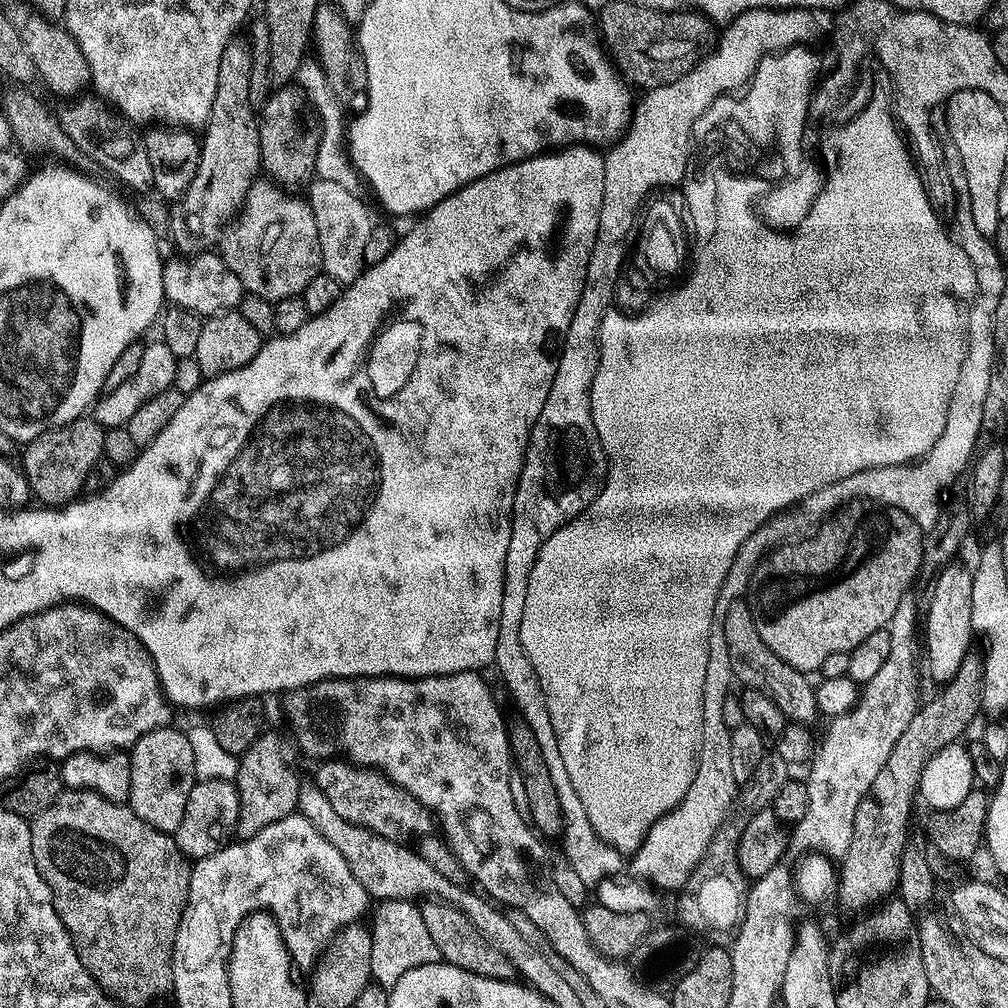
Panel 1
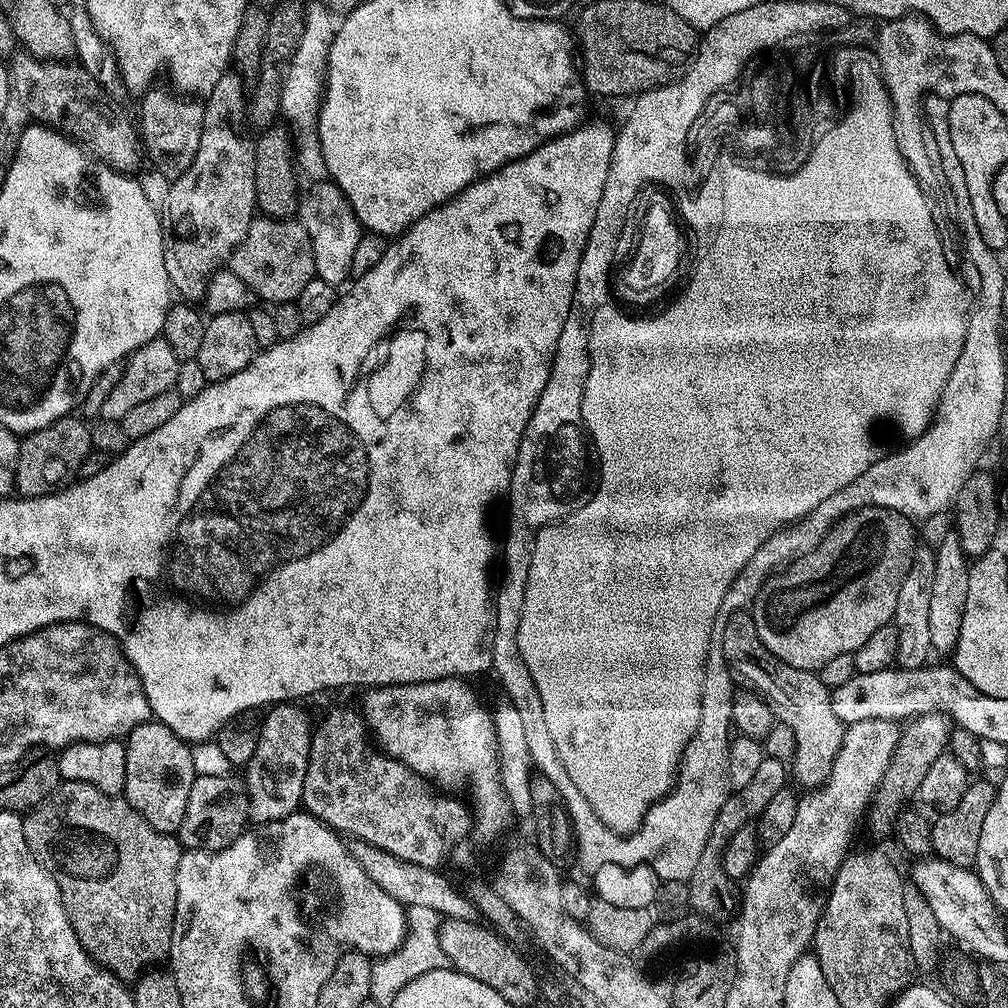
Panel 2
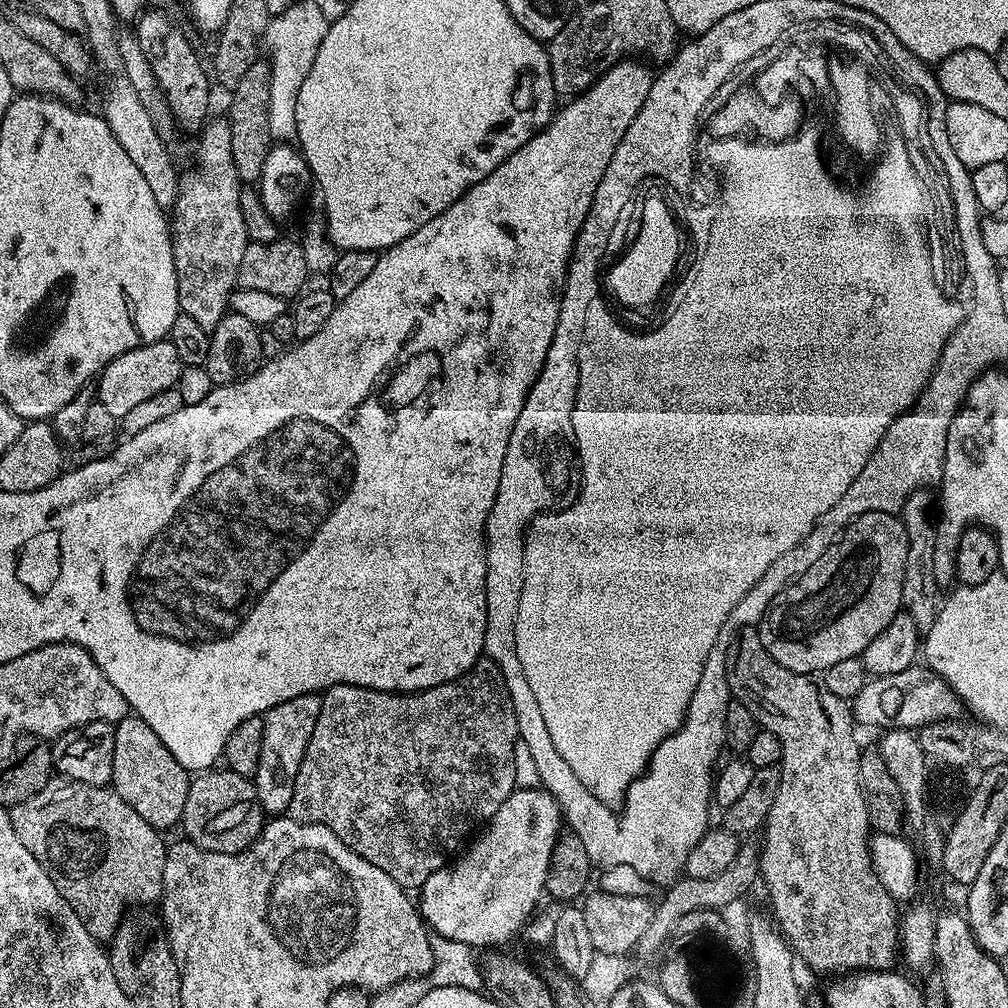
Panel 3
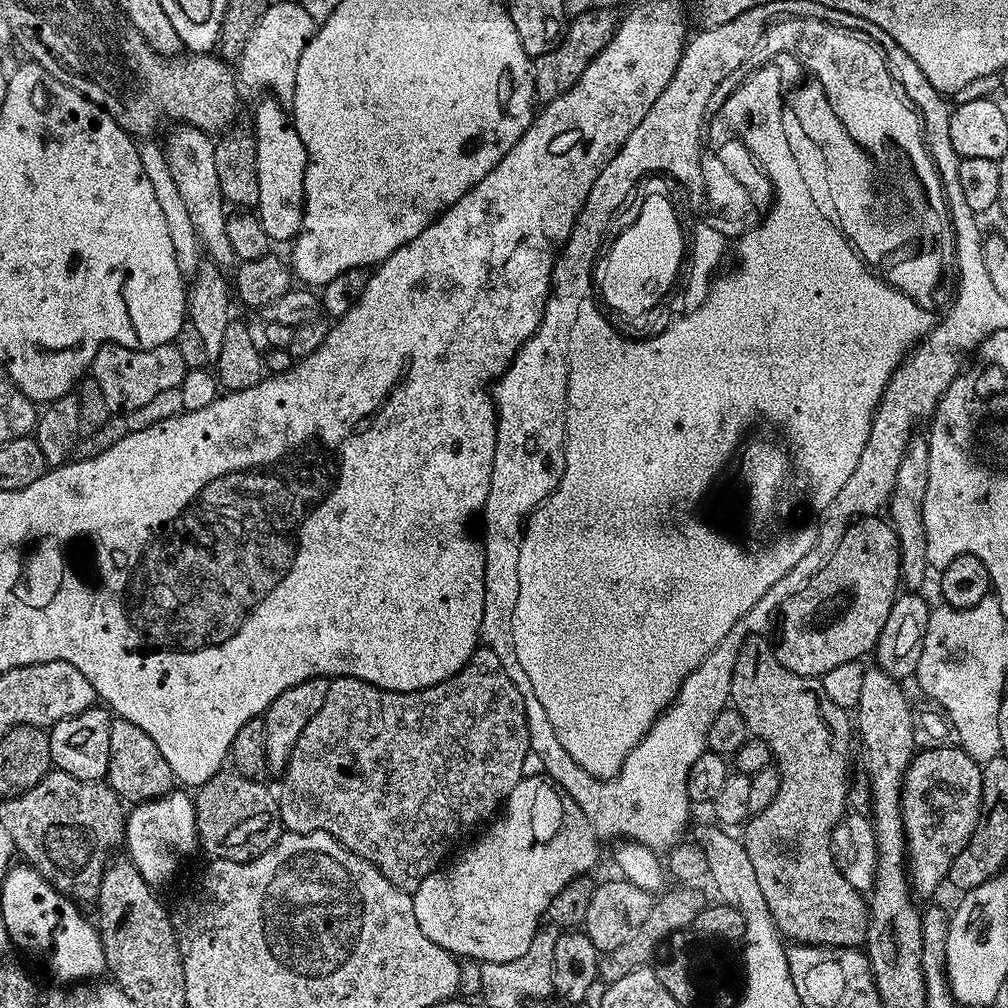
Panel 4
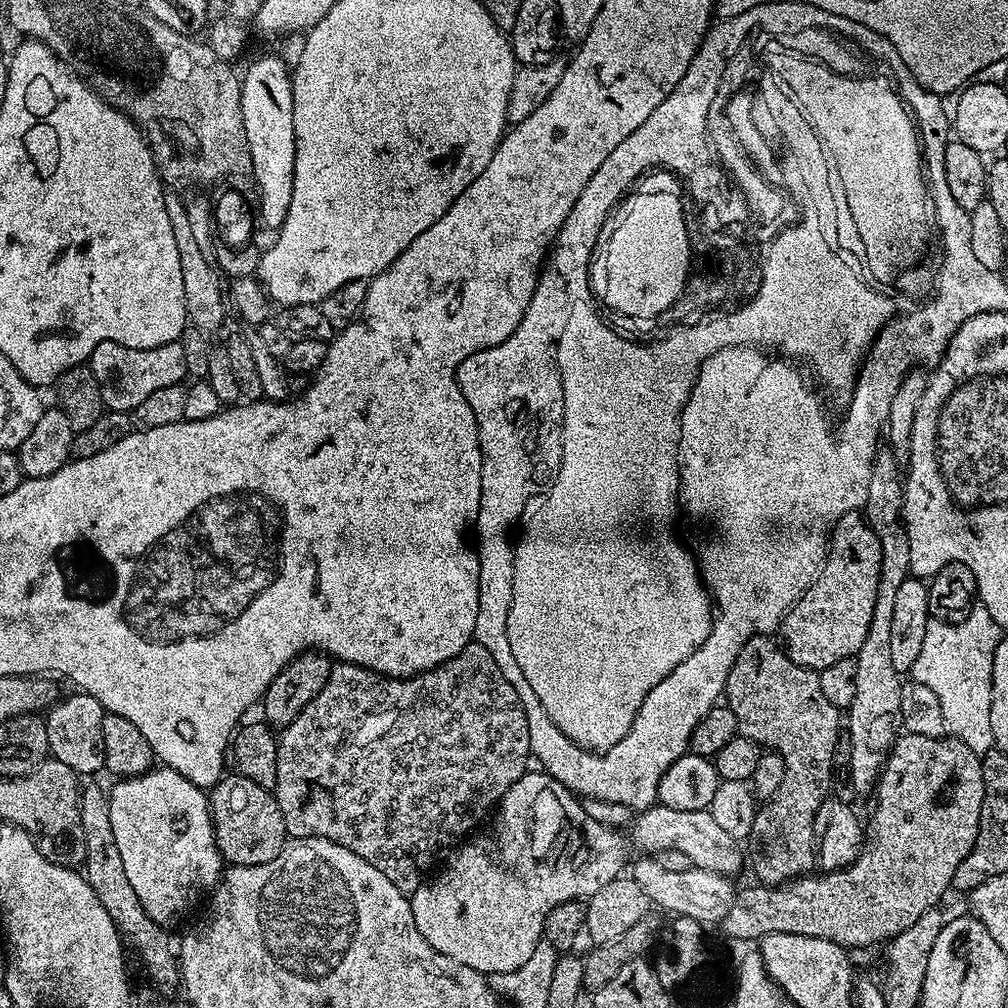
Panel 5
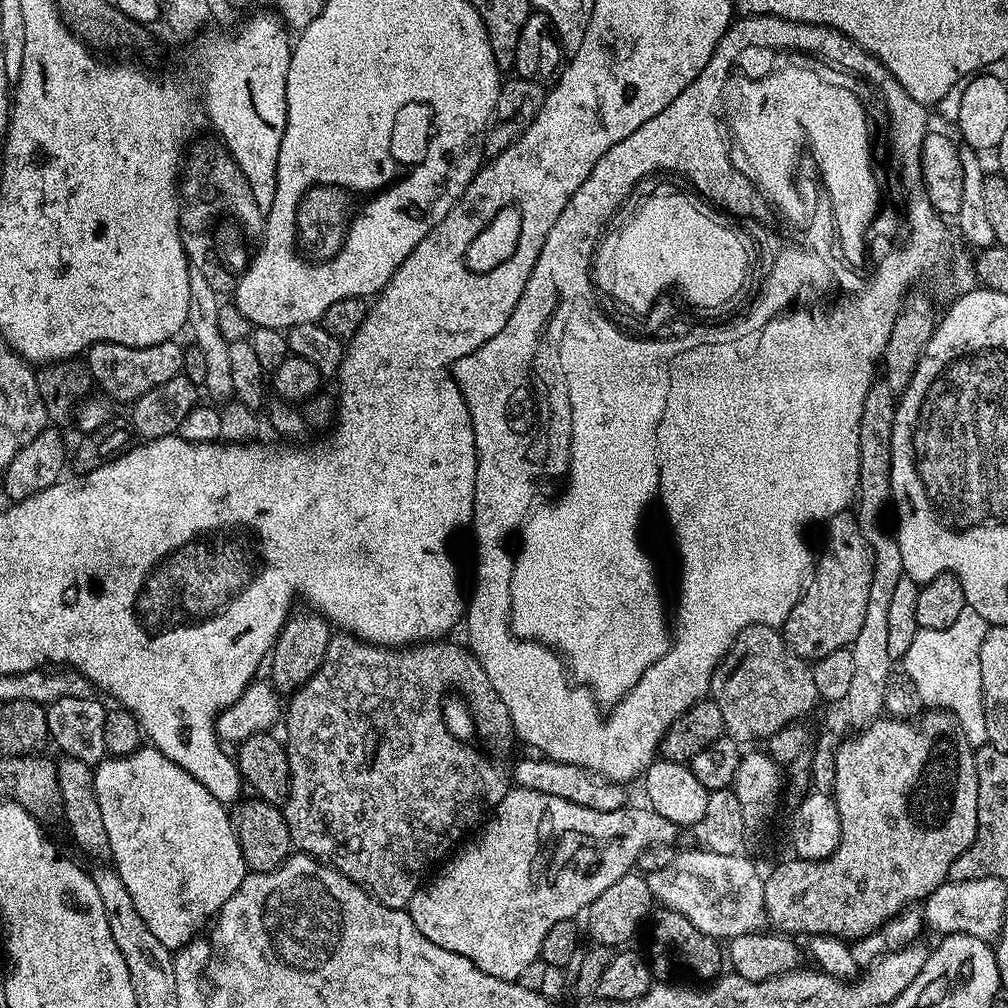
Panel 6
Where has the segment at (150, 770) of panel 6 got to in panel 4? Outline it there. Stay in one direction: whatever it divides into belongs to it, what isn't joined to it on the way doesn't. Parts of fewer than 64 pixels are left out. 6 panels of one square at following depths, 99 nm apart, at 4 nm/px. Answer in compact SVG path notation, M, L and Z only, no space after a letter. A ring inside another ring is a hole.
M173 790L167 796L157 800L146 800L135 805L136 808L127 813L124 821L124 844L128 852L127 859L142 874L148 884L159 886L164 884L176 872L183 856L197 851L196 838L196 805L193 797L179 790Z

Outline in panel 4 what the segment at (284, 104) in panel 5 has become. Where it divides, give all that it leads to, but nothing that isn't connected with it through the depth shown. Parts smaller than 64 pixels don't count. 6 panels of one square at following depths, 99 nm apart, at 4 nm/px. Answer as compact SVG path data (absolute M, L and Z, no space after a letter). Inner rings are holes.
M267 98L256 108L256 126L254 133L257 148L257 176L258 176L258 215L262 222L262 230L266 230L269 241L295 241L300 232L304 205L306 203L306 177L308 174L308 147L302 142L300 131L292 123L285 105L275 98Z

